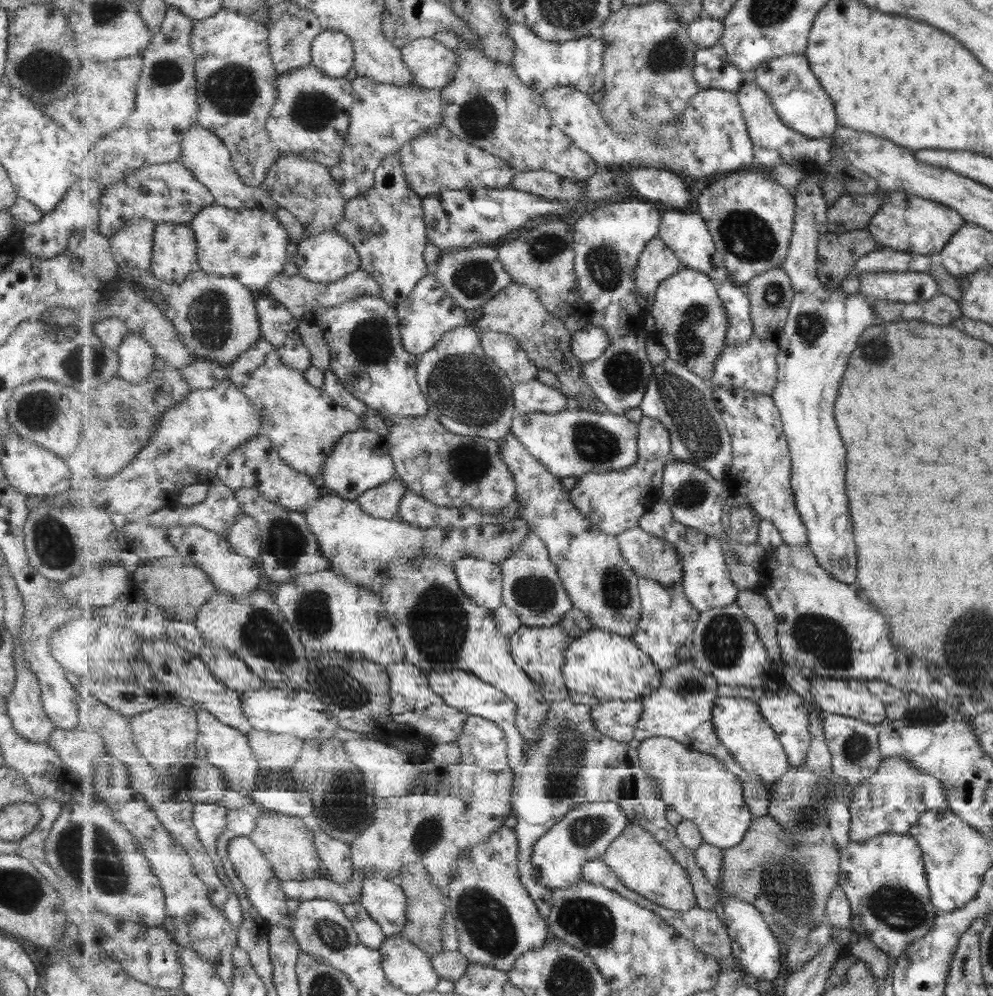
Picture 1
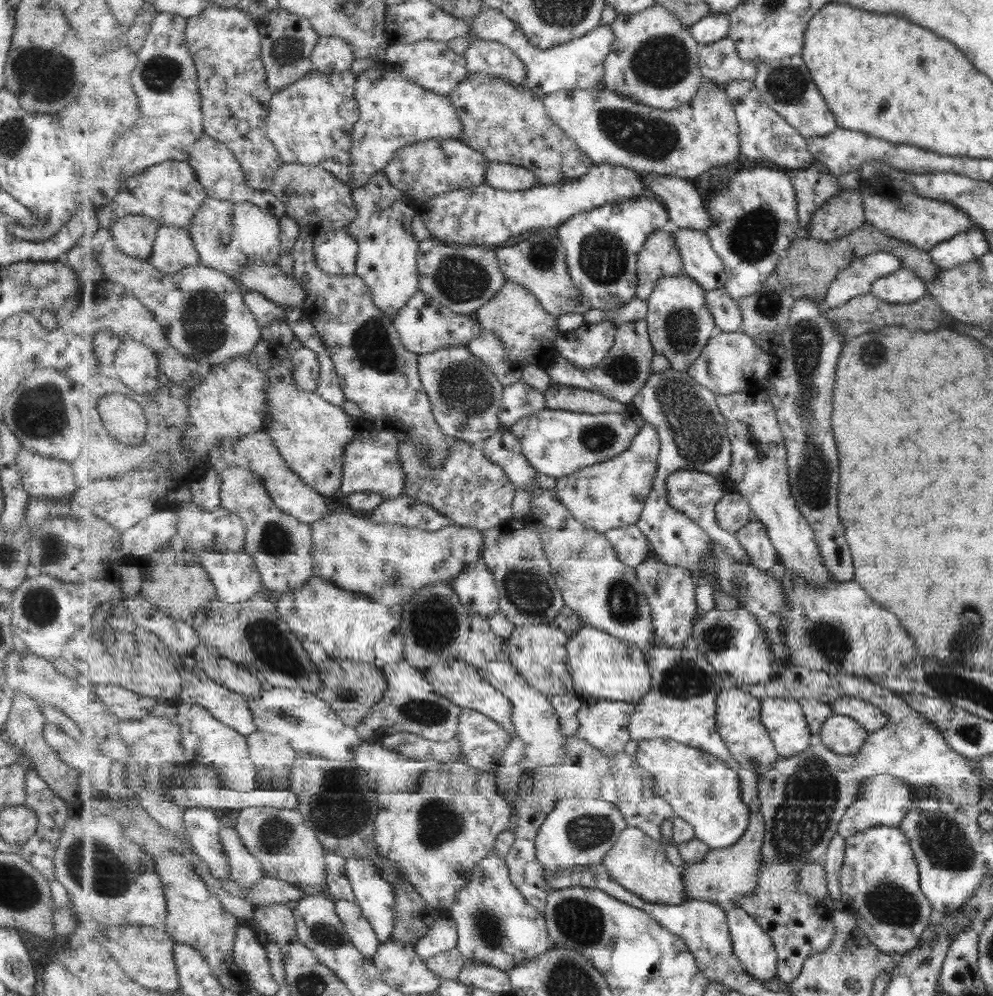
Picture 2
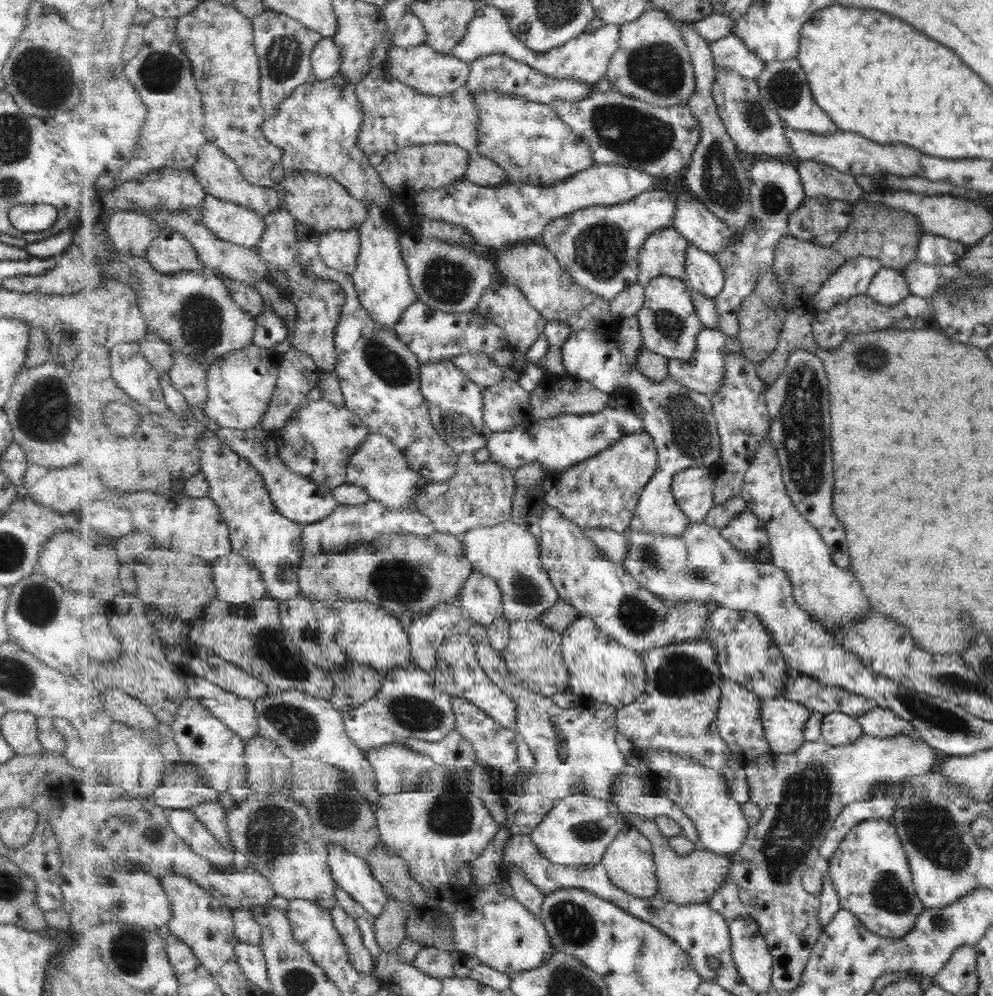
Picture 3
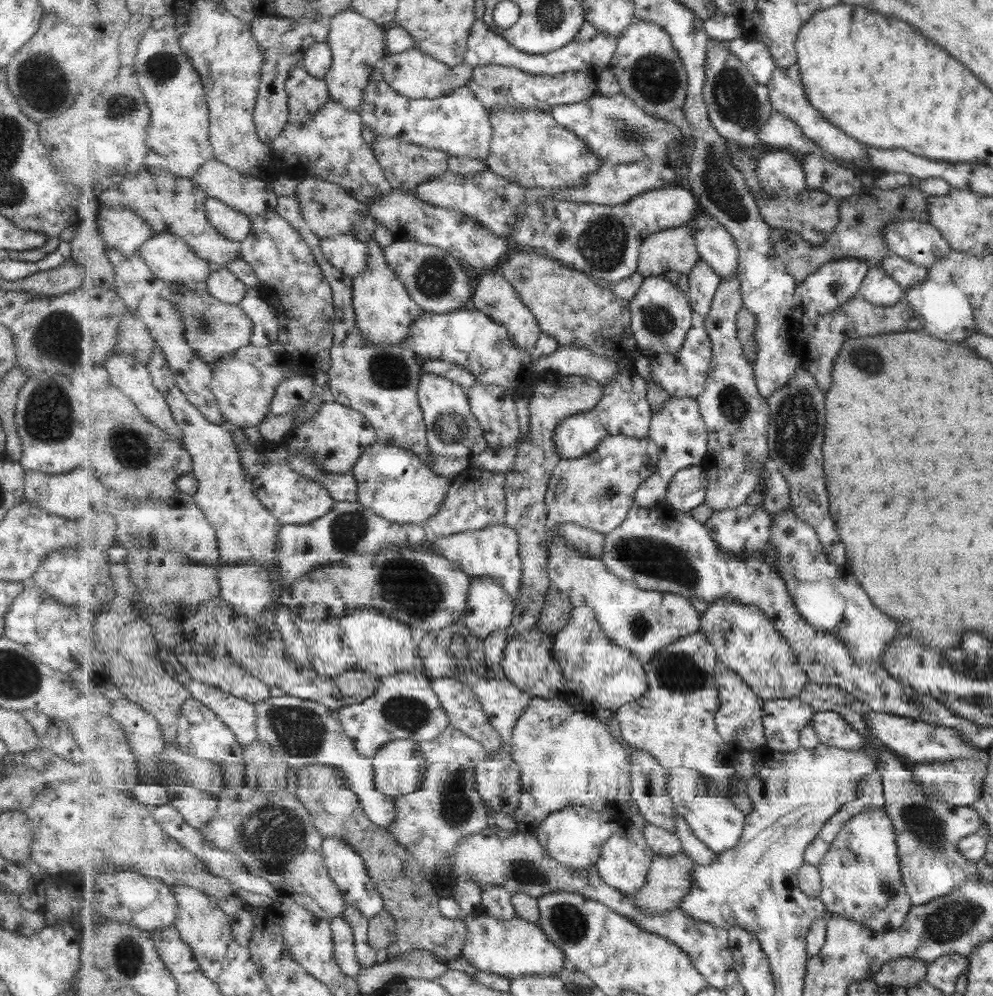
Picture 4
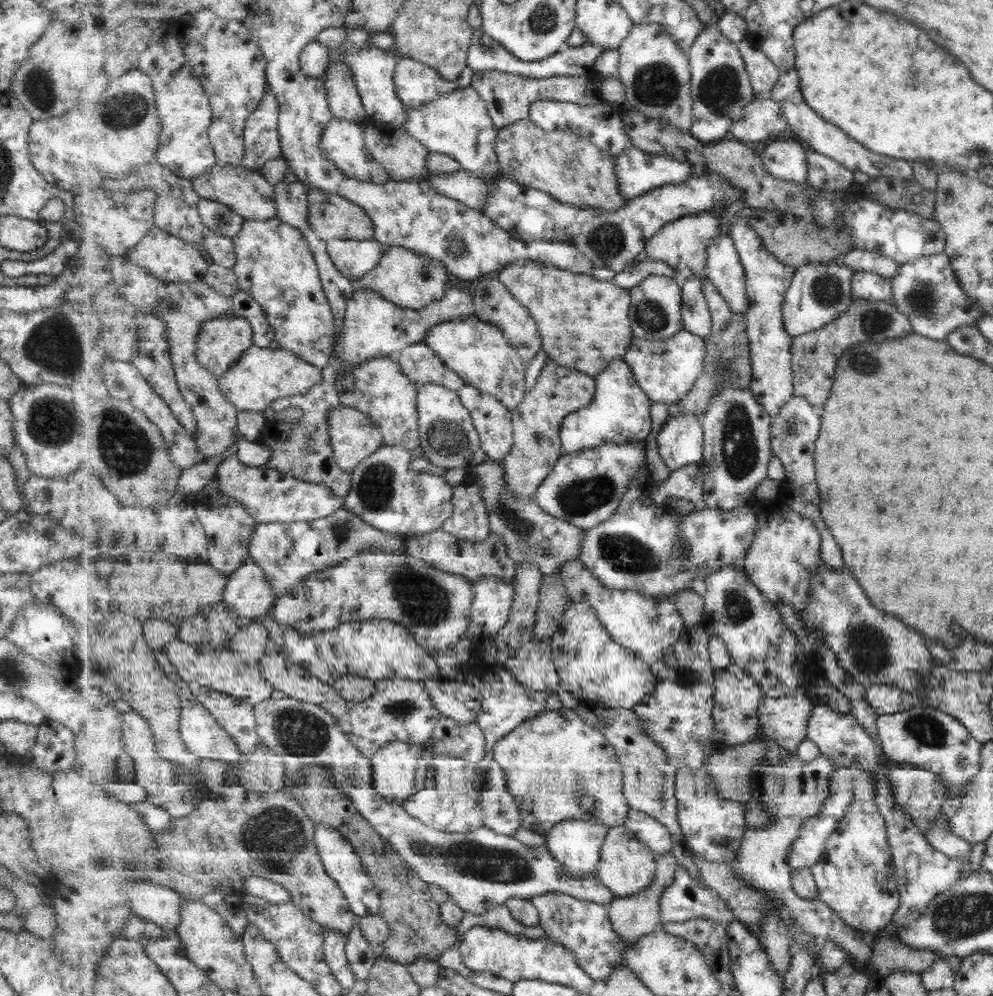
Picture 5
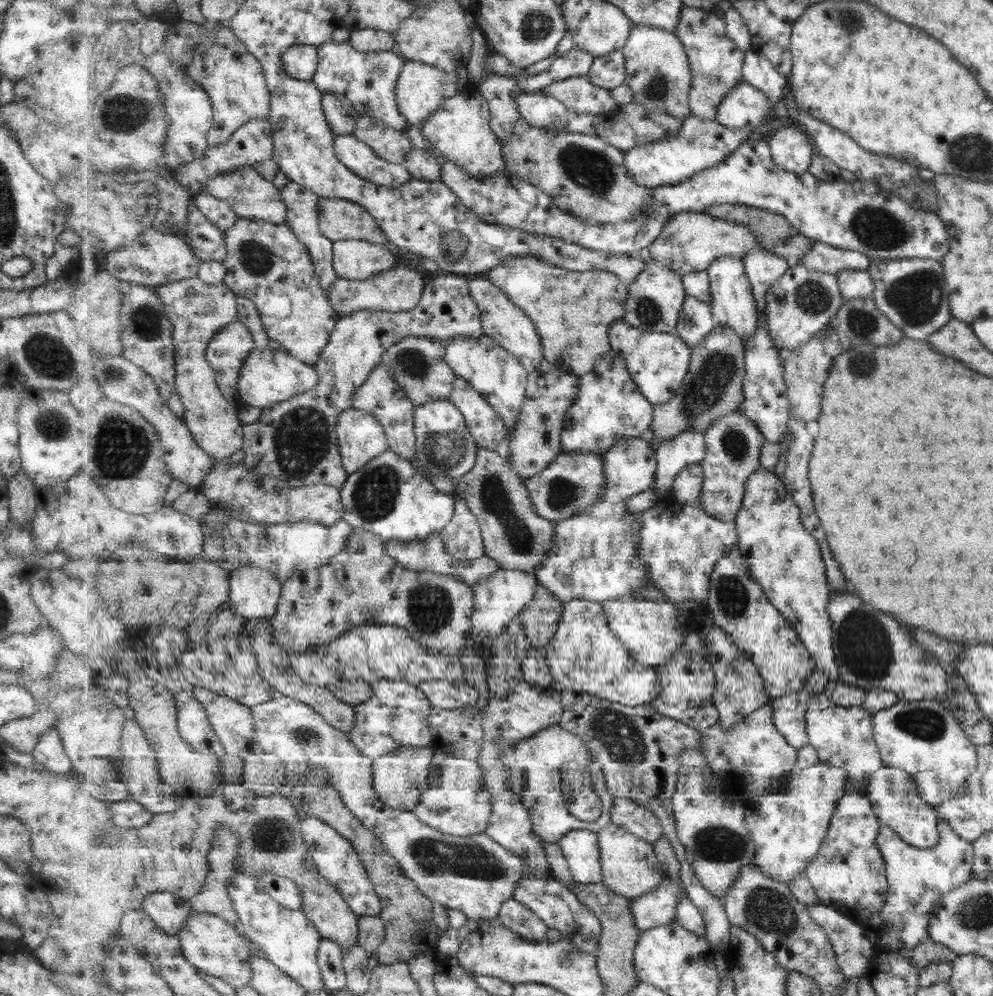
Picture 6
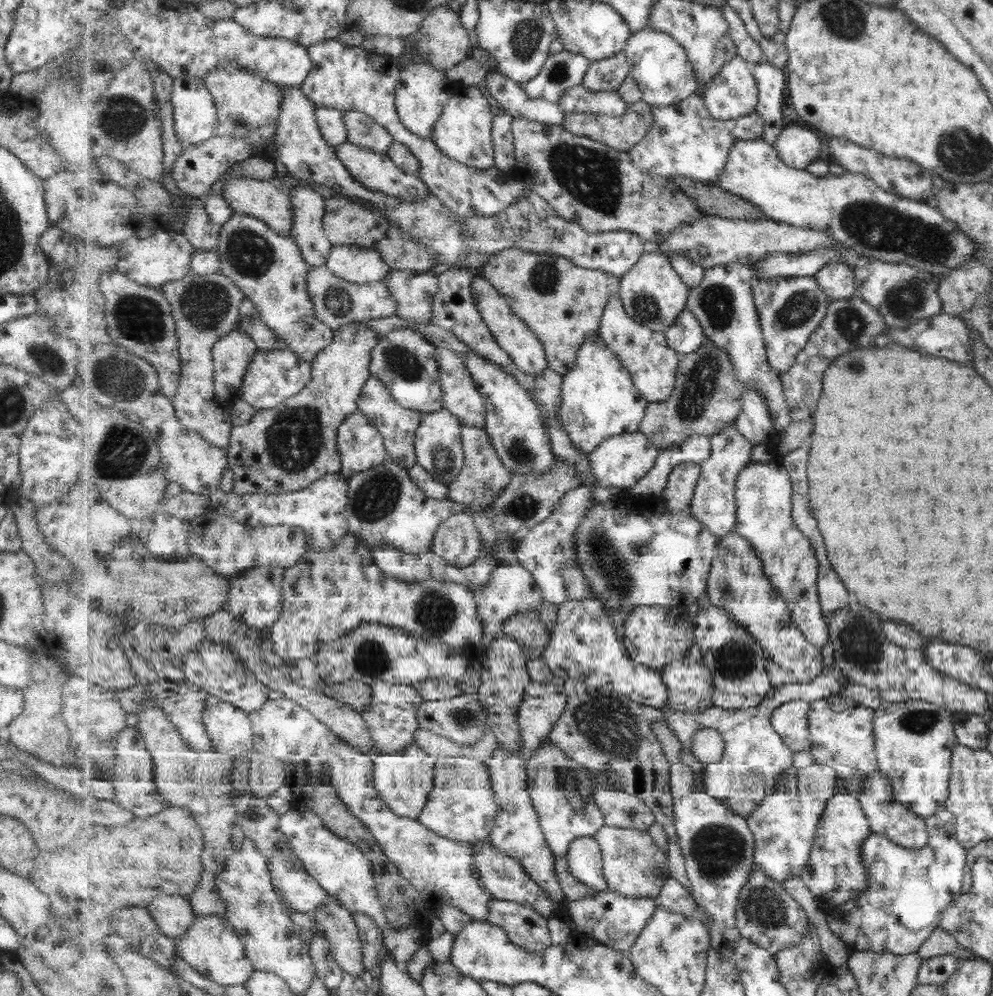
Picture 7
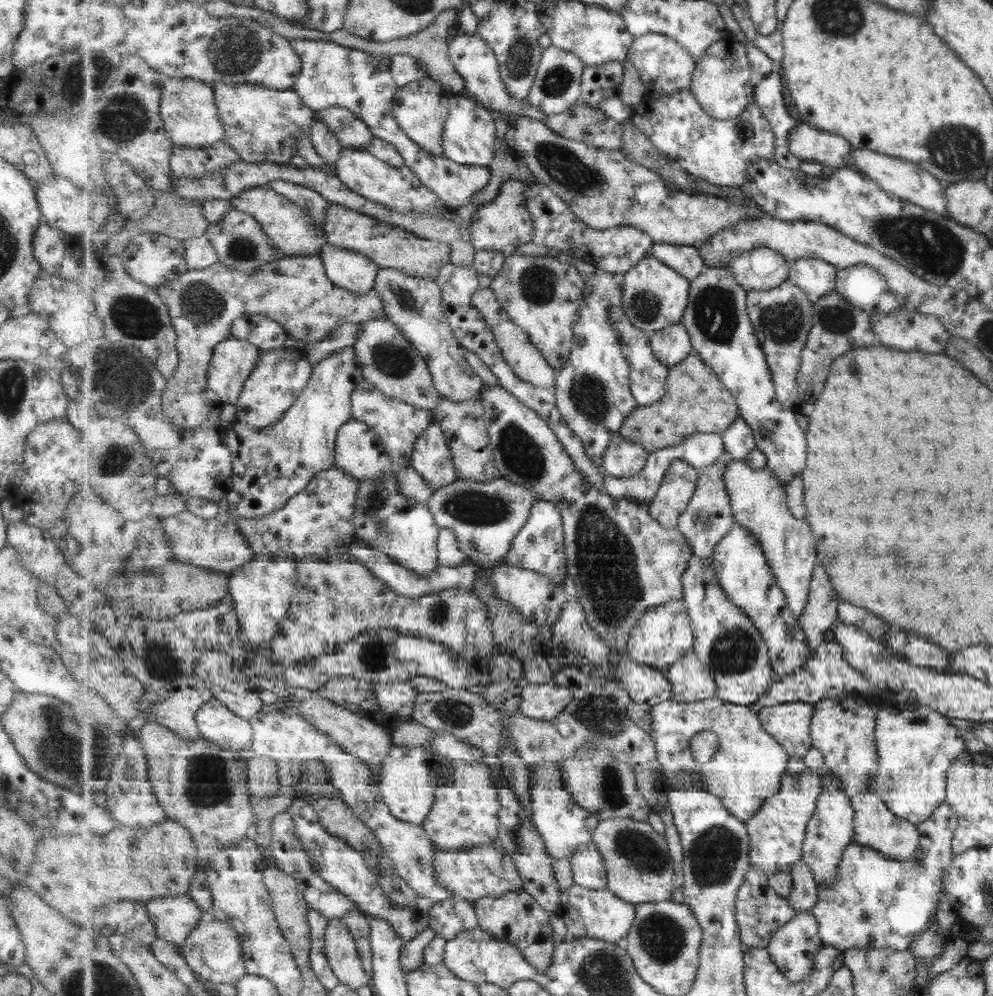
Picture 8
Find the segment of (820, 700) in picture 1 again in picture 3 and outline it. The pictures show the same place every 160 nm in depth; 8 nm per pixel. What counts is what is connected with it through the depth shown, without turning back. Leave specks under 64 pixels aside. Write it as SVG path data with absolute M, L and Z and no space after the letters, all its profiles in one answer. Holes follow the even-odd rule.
M874 707L865 715L861 715L857 722L861 724L862 730L874 738L892 738L897 735L915 737L916 732L909 722L898 718L892 711Z

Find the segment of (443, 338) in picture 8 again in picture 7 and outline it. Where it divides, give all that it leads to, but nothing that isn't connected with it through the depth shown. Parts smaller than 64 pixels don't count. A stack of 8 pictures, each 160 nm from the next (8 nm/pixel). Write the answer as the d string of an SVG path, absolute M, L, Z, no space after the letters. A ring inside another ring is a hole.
M391 269L383 281L393 291L399 309L396 315L416 324L430 324L433 298L440 290L437 271L419 273L414 270ZM437 347L437 355L444 387L444 408L456 414L463 424L485 429L486 404L463 355L445 347Z

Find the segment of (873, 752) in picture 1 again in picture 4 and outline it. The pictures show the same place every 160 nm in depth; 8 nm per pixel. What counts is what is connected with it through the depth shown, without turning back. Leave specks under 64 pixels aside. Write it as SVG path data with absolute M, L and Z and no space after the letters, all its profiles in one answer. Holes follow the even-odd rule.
M816 712L811 724L819 736L820 744L849 751L861 751L869 746L867 738L863 738L847 720L843 720L841 714Z

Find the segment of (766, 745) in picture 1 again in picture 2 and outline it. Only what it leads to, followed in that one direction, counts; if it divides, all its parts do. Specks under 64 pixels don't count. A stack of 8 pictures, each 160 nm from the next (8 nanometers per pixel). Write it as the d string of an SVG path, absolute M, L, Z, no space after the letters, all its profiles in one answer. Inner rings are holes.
M737 686L722 689L717 700L716 724L721 737L728 744L729 750L732 751L741 767L747 771L753 770L759 776L775 768L780 757L780 751L777 750L768 728L765 727L761 710L762 700Z

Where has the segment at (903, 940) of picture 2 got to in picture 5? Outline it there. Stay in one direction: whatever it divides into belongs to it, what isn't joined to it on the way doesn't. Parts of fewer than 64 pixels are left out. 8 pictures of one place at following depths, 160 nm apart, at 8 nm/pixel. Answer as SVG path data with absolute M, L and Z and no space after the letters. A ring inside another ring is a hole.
M873 801L852 802L848 812L845 813L844 820L840 822L837 830L829 838L824 856L810 869L818 886L817 900L828 904L854 929L877 934L889 924L890 918L895 914L897 906L900 905L885 821Z

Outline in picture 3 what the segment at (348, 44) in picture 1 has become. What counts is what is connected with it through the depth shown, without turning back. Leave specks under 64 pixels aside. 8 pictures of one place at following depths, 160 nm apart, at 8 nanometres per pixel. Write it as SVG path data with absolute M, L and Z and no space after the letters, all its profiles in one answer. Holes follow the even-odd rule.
M323 37L312 52L314 75L321 81L333 78L341 72L340 68L343 62L343 50L337 46L333 37Z

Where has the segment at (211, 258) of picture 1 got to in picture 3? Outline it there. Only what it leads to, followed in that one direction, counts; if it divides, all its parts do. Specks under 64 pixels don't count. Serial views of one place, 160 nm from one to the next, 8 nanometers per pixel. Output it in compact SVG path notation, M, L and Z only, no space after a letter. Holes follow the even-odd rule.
M207 195L201 210L203 223L215 237L245 248L256 249L263 244L268 224L252 207Z

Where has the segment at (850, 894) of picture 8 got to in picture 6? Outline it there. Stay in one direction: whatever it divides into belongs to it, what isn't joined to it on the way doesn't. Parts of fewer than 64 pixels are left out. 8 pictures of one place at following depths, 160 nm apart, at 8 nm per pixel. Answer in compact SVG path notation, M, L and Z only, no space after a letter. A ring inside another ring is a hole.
M939 818L938 831L940 844L935 848L923 849L905 843L891 826L880 825L876 844L883 855L887 871L887 900L871 916L871 924L866 930L876 949L886 946L888 950L898 952L912 949L928 940L929 912L926 908L930 902L935 902L939 896L970 878L973 858L970 843L955 837L949 826Z

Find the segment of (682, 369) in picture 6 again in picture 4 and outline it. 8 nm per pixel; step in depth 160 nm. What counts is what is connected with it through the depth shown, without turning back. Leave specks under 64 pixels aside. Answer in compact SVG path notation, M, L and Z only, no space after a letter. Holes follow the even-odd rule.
M695 314L692 320L693 326L689 329L688 337L685 339L682 349L675 354L652 355L653 365L652 380L662 384L671 396L679 398L697 398L704 390L712 371L713 343L709 336L704 319Z

